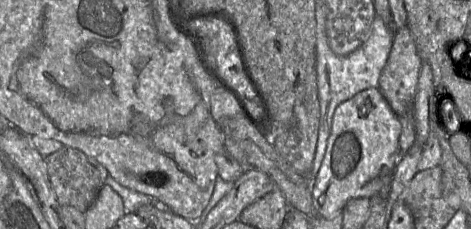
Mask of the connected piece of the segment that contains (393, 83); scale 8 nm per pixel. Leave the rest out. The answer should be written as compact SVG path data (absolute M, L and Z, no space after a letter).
M408 26L395 29L378 88L399 117L412 116L414 112L422 64Z

